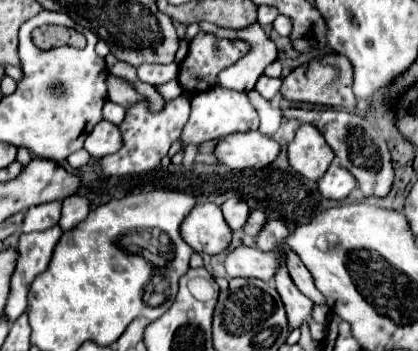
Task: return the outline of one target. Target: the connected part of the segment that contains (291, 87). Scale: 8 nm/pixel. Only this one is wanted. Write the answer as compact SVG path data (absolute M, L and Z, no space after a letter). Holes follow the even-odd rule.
M342 54L314 58L314 60L308 62L308 66L306 64L299 66L283 78L280 94L286 100L292 100L292 102L310 102L310 104L332 106L332 108L352 112L357 102L354 102L354 94L352 94L350 60L346 56L342 56ZM334 72L340 72L338 80L334 80Z

